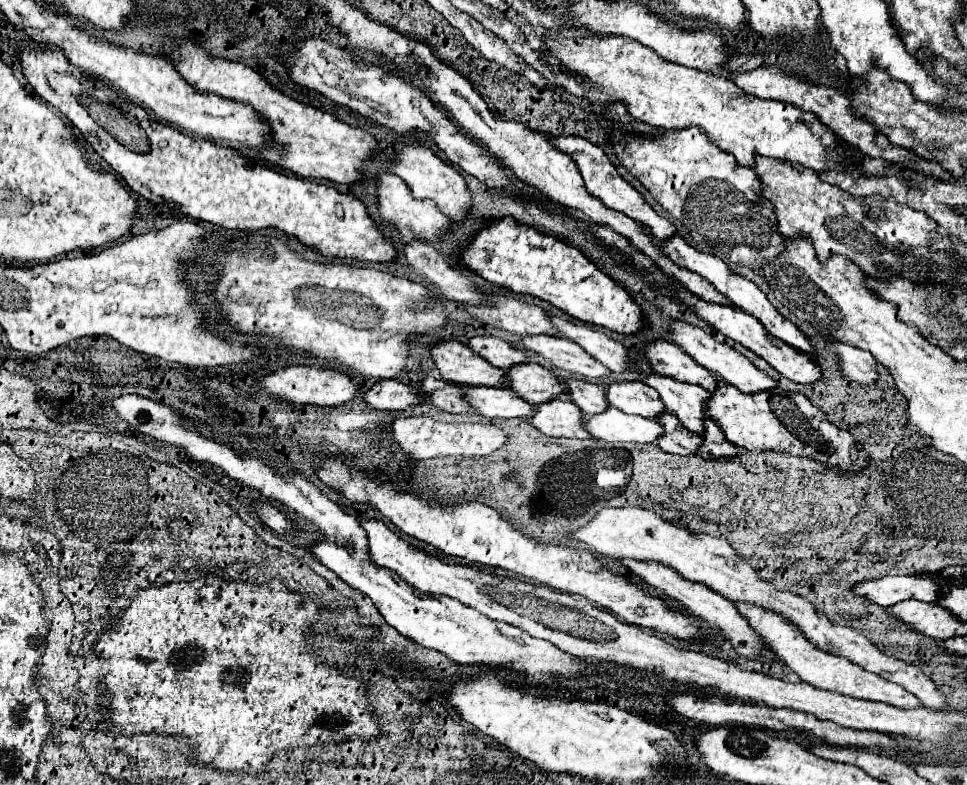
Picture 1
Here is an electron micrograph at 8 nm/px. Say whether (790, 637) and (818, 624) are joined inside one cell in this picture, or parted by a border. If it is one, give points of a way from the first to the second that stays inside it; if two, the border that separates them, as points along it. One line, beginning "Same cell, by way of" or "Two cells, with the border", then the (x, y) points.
Two cells, with the border (776, 614), (793, 624), (793, 626), (796, 626), (813, 646), (825, 652)

